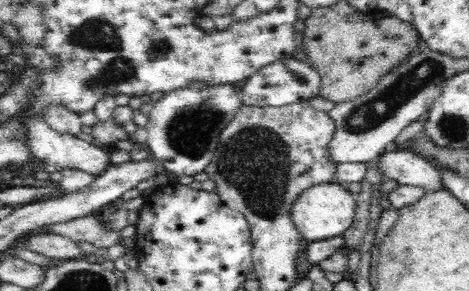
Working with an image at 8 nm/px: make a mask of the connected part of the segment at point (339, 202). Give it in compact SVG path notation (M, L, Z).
M322 183L305 189L292 204L291 218L293 225L307 242L326 240L343 235L352 225L356 215L355 194L349 192L344 185L334 183Z

